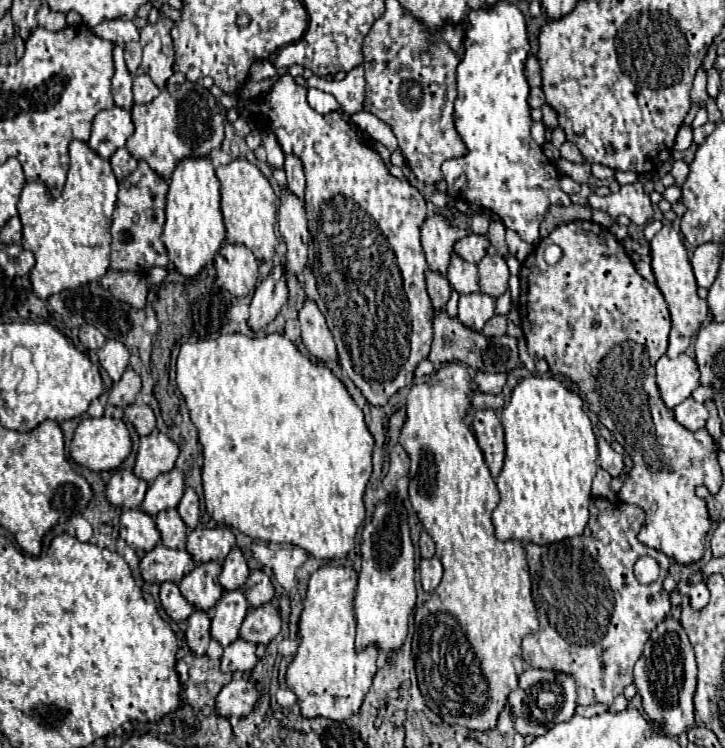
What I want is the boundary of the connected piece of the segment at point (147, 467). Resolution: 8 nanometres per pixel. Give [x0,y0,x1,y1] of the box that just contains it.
[134,431,178,481]

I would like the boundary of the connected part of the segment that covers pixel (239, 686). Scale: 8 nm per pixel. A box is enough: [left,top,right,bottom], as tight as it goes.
[216,677,258,717]

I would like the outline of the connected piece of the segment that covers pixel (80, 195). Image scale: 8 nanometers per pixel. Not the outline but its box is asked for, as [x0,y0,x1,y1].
[18,139,118,299]

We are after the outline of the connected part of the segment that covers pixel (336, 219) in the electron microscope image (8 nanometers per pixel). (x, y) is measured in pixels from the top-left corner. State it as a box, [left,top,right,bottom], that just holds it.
[228,75,432,405]

